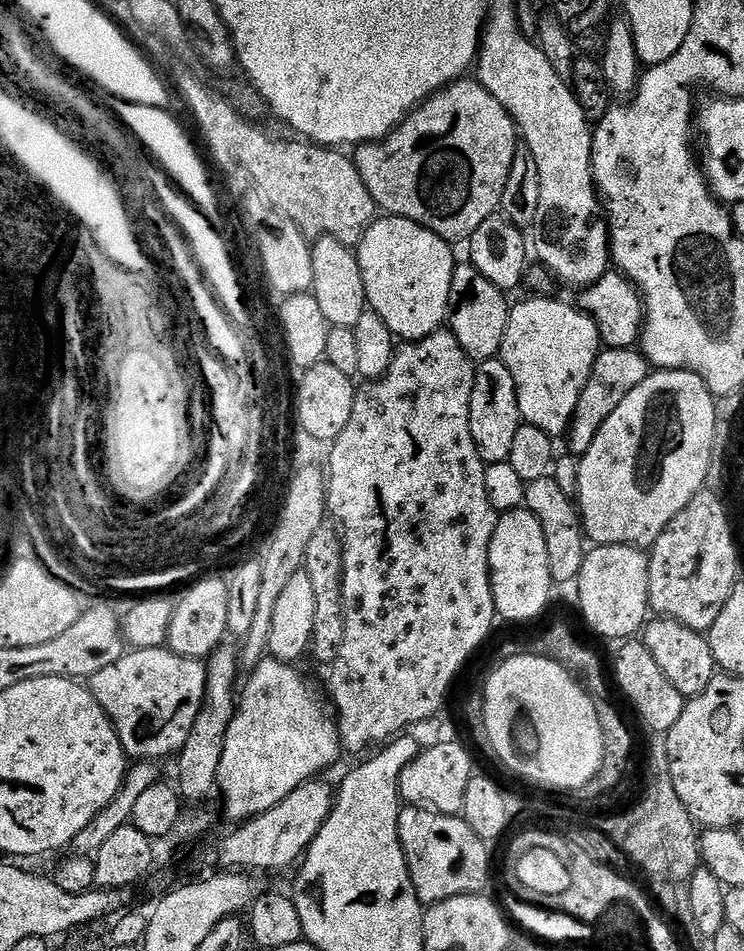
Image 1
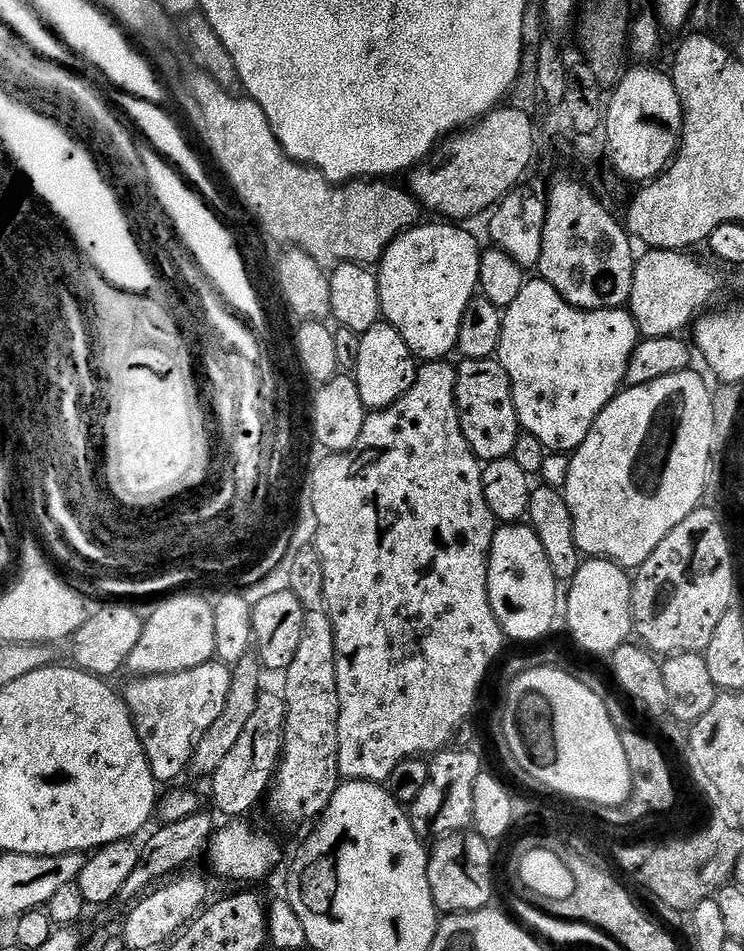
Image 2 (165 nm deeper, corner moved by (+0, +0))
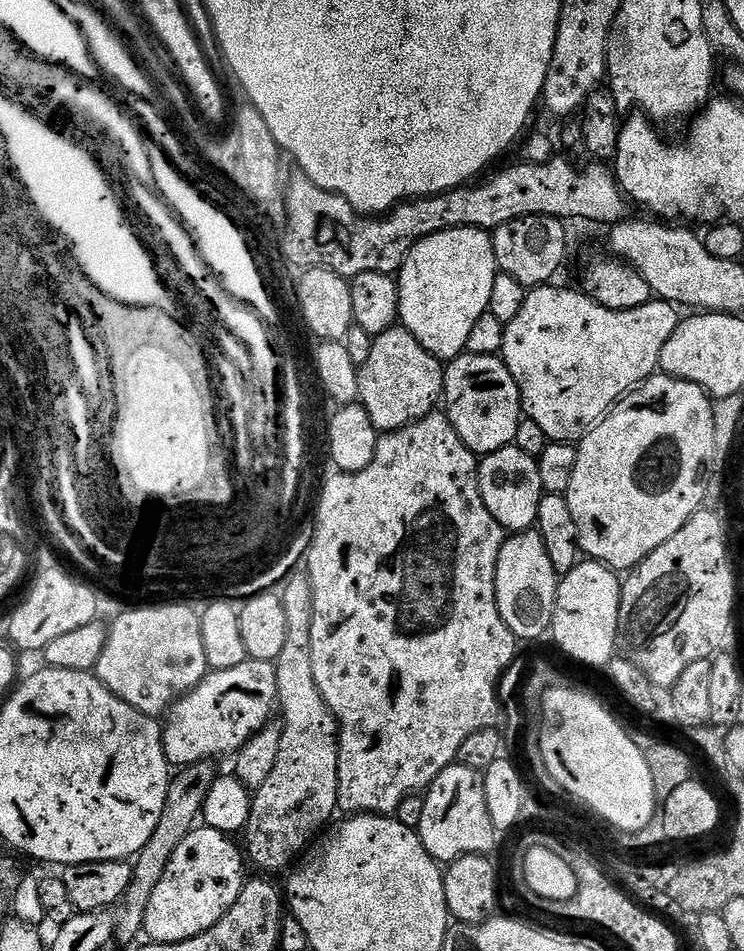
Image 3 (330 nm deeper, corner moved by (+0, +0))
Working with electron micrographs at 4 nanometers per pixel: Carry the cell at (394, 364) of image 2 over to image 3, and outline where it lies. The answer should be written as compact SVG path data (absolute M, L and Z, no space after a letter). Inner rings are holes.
M402 326L374 337L370 359L358 369L358 403L370 414L377 433L397 432L415 420L428 416L441 403L444 395L445 365L424 349L422 342Z

